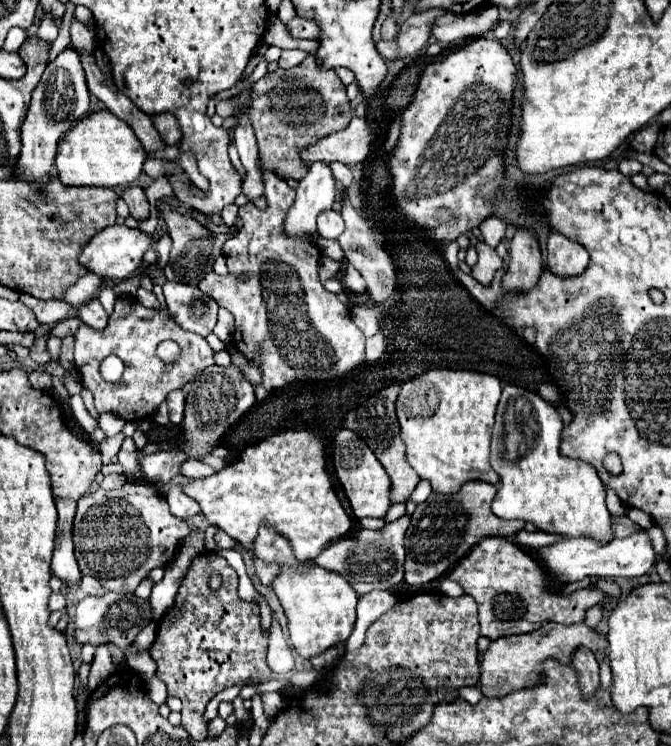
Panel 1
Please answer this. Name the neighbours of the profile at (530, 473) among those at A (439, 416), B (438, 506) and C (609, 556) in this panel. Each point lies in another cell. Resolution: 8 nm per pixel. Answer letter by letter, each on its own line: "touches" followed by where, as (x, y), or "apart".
A: touches (491, 437)
B: touches (499, 516)
C: touches (589, 538)

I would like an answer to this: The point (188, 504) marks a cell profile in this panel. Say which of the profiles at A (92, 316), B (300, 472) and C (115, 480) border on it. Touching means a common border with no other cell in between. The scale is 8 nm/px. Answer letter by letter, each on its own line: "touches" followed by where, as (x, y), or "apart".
A: apart
B: touches (190, 497)
C: apart

